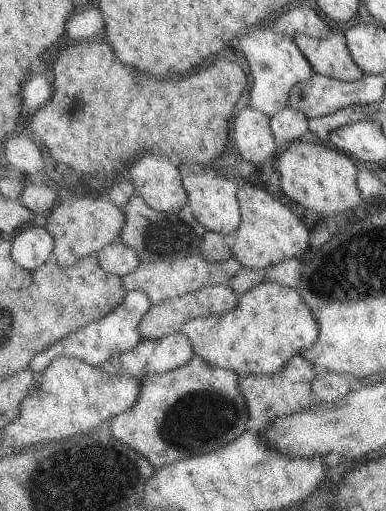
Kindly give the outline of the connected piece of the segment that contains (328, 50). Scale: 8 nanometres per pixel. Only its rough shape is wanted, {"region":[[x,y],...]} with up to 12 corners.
{"region":[[341,31],[324,39],[301,33],[298,45],[317,73],[345,82],[365,72]]}

